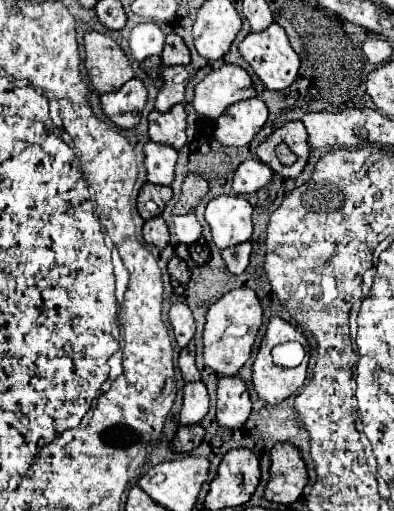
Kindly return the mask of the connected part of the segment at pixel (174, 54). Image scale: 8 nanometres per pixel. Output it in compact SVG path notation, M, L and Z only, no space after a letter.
M175 33L167 35L161 59L163 59L165 65L189 65L189 61L191 61L185 41Z

